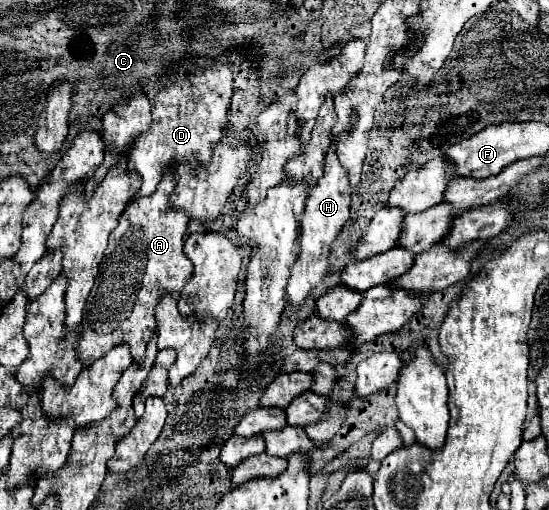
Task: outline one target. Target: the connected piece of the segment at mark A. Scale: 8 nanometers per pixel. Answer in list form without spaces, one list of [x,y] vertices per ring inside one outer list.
[[[169,167],[149,197],[131,201],[125,213],[119,217],[119,225],[109,235],[95,285],[89,293],[79,337],[79,357],[83,365],[99,359],[109,347],[127,343],[133,353],[133,361],[141,363],[145,357],[147,341],[155,329],[155,305],[161,295],[171,293],[175,299],[183,291],[185,283],[193,277],[193,265],[183,253],[183,243],[189,237],[189,215],[185,211],[173,211],[169,195],[175,189],[175,169]]]

